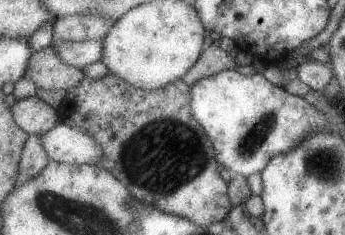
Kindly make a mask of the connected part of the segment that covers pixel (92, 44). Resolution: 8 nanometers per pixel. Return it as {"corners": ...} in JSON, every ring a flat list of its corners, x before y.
{"corners":[[103,40,54,41,52,44,57,56,68,65,84,68,102,61]]}

